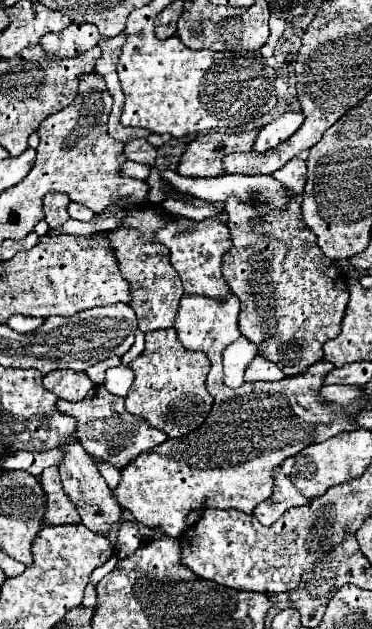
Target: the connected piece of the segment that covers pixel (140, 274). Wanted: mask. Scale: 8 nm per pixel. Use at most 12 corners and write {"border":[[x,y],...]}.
{"border":[[113,205],[109,239],[131,283],[139,329],[173,327],[183,297],[169,249],[151,241],[163,213]]}

